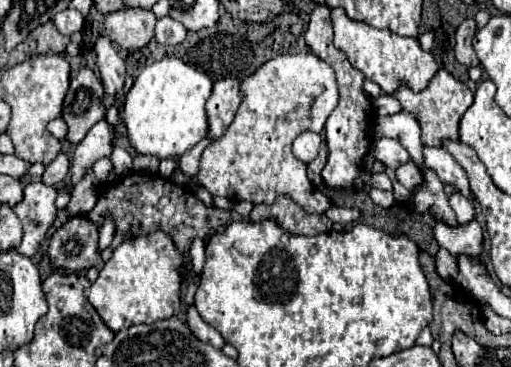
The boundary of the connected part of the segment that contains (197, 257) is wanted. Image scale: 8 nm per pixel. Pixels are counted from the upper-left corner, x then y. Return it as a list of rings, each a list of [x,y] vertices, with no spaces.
[[[196,238],[190,248],[190,254],[192,254],[192,272],[200,274],[202,266],[204,266],[204,242]]]

